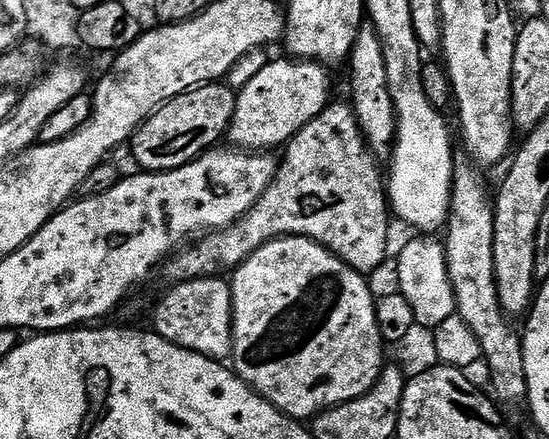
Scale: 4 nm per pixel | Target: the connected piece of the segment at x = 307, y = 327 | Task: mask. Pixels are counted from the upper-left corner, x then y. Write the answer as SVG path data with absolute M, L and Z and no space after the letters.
M284 235L278 239L270 239L263 247L257 248L244 263L234 268L232 275L235 276L230 276L229 282L231 285L230 358L235 359L233 370L247 386L259 392L264 399L268 399L277 411L283 412L284 415L296 421L310 421L321 412L329 410L330 407L336 407L361 397L379 380L379 372L385 366L385 360L383 360L385 344L377 329L376 296L371 295L370 285L363 280L366 278L351 268L348 263L342 263L332 251L322 247L313 239L304 239L301 235Z

